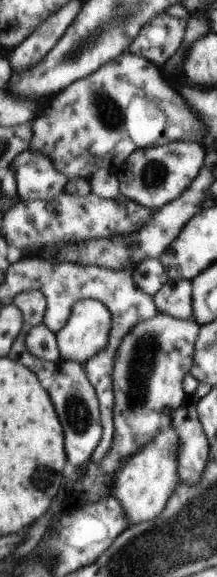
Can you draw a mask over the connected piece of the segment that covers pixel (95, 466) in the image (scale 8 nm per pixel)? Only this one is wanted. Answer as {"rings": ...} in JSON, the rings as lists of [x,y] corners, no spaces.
{"rings":[[[156,313],[148,320],[137,322],[131,331],[124,336],[117,348],[113,361],[113,437],[109,451],[100,462],[91,458],[79,467],[79,479],[74,481],[69,488],[70,492],[84,492],[84,506],[100,501],[108,496],[113,484],[113,477],[123,468],[123,465],[144,445],[150,443],[164,429],[170,428],[171,418],[175,414],[186,394],[182,391],[182,377],[190,372],[192,353],[195,342],[198,340],[200,324],[190,319],[182,320],[172,318],[171,315]]]}

